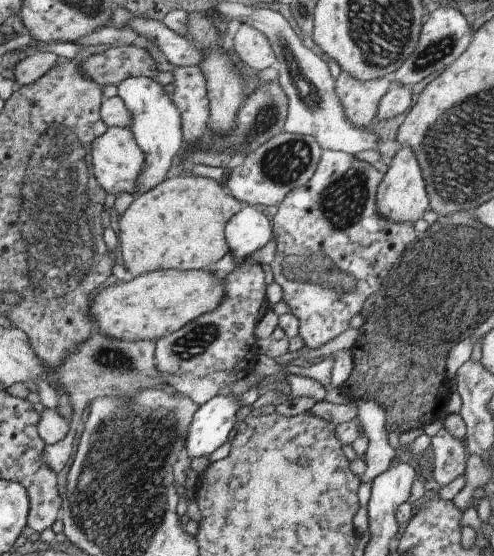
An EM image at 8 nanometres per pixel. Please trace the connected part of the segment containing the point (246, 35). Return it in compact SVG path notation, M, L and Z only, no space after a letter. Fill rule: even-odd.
M246 23L240 25L233 40L236 54L257 72L271 67L277 60L267 36Z

